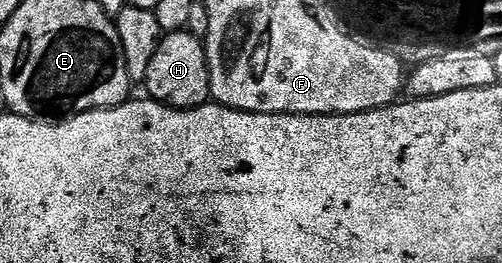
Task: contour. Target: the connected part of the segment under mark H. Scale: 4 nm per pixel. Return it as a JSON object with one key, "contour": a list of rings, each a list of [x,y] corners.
{"contour":[[[189,32],[166,34],[156,48],[156,56],[152,56],[152,64],[148,64],[144,89],[153,101],[174,110],[194,110],[207,105],[211,101],[210,69],[203,39]]]}

